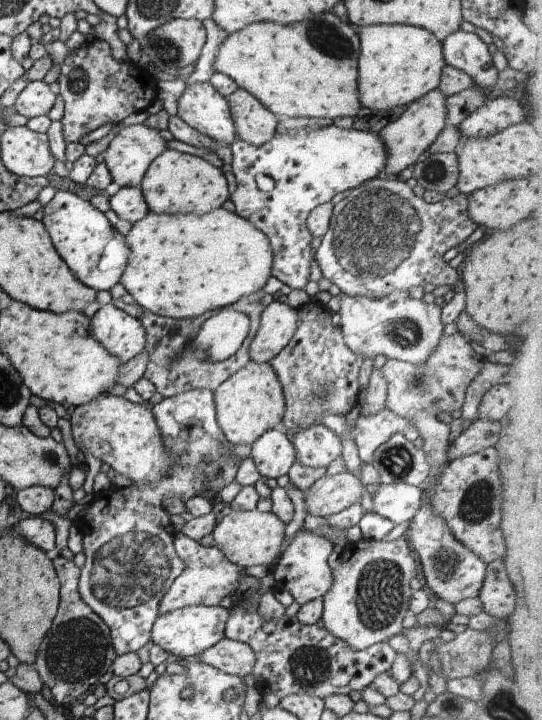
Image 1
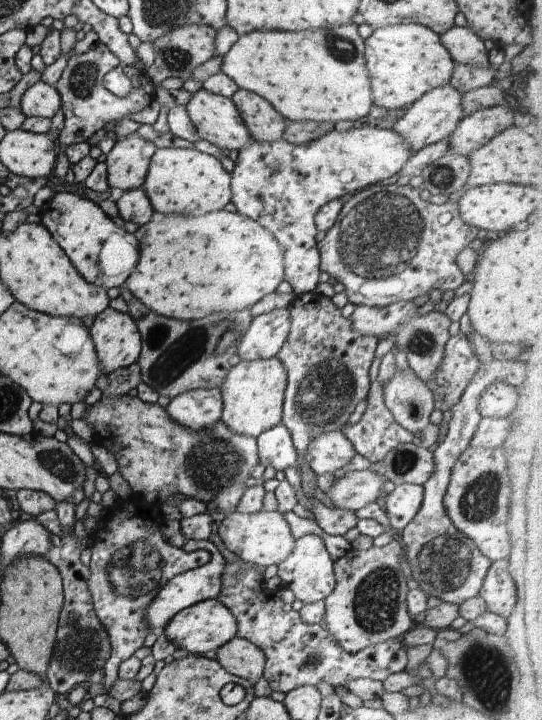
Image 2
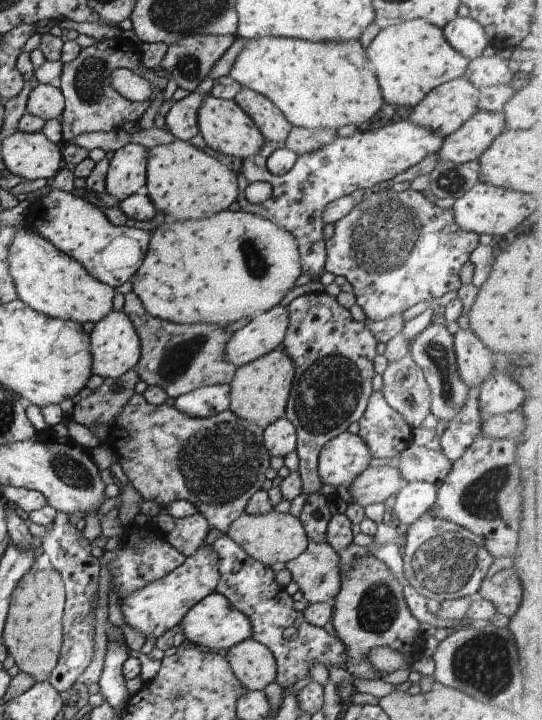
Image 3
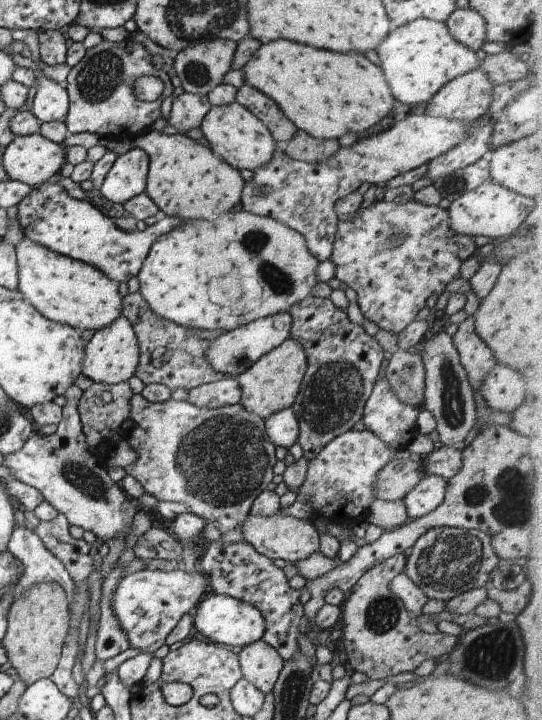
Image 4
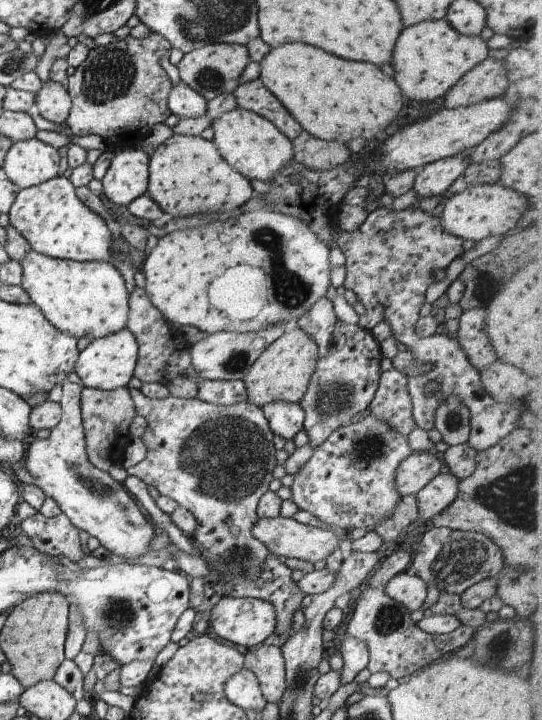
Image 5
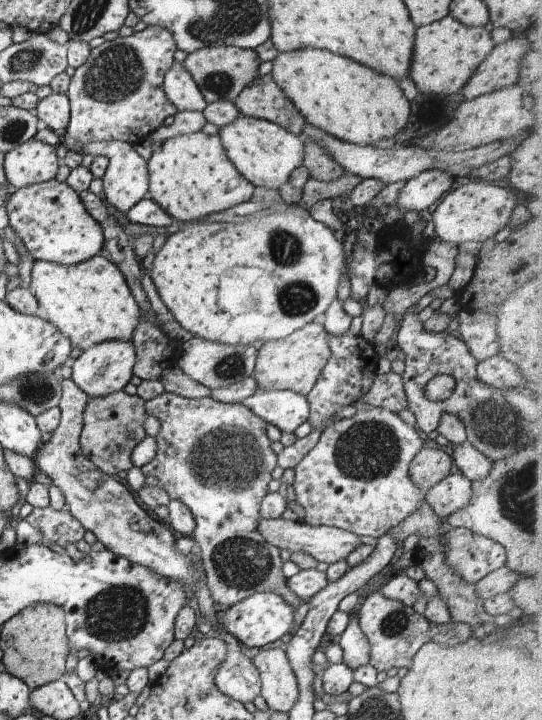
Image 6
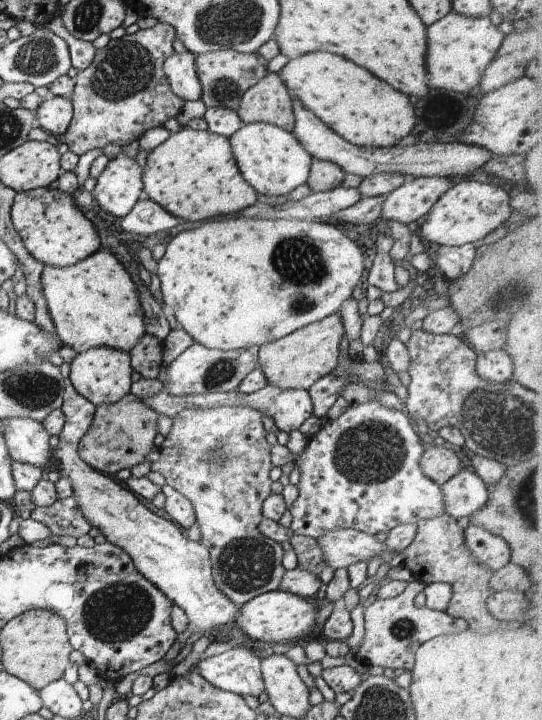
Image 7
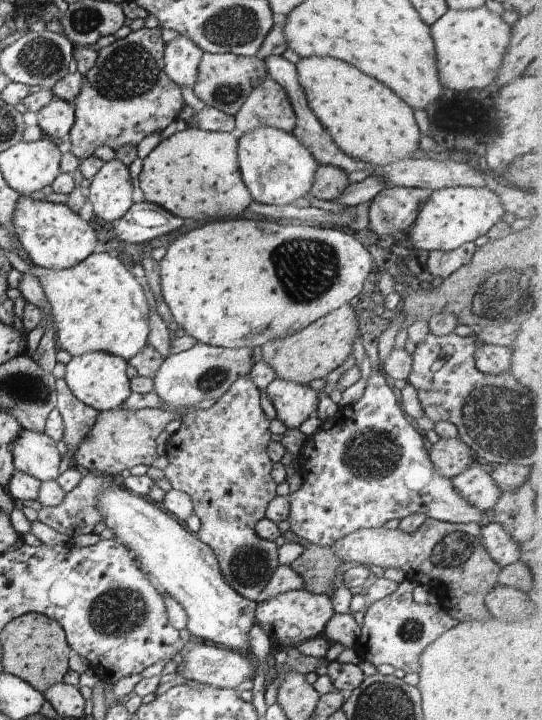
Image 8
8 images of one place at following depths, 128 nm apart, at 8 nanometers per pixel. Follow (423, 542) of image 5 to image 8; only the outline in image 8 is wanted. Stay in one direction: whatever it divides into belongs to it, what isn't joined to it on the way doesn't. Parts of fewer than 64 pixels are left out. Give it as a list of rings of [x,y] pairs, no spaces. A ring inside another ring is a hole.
[[[484,523],[479,539],[490,558],[502,568],[519,560],[519,546],[501,524]]]

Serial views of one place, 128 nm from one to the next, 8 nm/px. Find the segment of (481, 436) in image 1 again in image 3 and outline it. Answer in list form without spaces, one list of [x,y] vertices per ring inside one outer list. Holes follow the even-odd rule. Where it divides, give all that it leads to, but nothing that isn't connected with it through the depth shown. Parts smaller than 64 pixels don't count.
[[[520,408],[505,415],[487,416],[481,423],[481,434],[491,439],[518,440],[525,425]]]

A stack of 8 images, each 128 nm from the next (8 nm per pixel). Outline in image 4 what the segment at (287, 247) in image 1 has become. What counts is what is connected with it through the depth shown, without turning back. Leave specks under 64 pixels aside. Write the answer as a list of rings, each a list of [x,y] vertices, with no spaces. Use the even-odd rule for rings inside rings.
[[[410,114],[410,116],[408,116],[408,118],[404,118],[402,122],[394,124],[392,128],[388,128],[388,130],[386,130],[384,134],[374,134],[374,136],[370,136],[370,140],[358,139],[356,143],[352,144],[351,146],[341,147],[337,150],[337,153],[334,153],[331,157],[326,158],[326,160],[321,160],[320,162],[306,162],[291,159],[284,153],[284,150],[282,149],[282,144],[278,143],[276,146],[276,151],[274,151],[273,157],[265,165],[259,166],[259,168],[254,171],[254,176],[252,176],[252,179],[246,182],[246,188],[241,196],[243,210],[251,212],[255,215],[264,215],[265,217],[272,217],[274,220],[277,220],[278,222],[283,222],[284,224],[286,224],[286,226],[292,228],[292,230],[299,232],[305,238],[308,250],[319,260],[319,262],[324,262],[324,260],[328,260],[330,258],[330,255],[332,254],[335,232],[337,229],[337,224],[339,223],[338,214],[335,211],[335,202],[337,200],[340,200],[340,198],[348,196],[348,194],[350,194],[351,192],[356,191],[356,189],[361,184],[364,184],[364,182],[369,182],[372,185],[377,185],[379,182],[387,183],[389,180],[392,180],[395,176],[404,174],[405,172],[415,169],[416,167],[422,166],[423,164],[428,165],[431,160],[434,160],[437,156],[444,154],[444,152],[446,152],[448,149],[451,149],[453,146],[456,146],[456,144],[460,143],[461,140],[471,131],[471,128],[474,125],[477,125],[477,122],[479,120],[480,119],[477,119],[476,121],[466,122],[457,121],[454,119],[447,119],[444,117],[424,116],[424,114],[420,114],[420,116],[418,116],[418,114]],[[260,186],[266,186],[266,189],[268,190],[268,193],[266,195],[258,196],[258,194],[256,194]]]

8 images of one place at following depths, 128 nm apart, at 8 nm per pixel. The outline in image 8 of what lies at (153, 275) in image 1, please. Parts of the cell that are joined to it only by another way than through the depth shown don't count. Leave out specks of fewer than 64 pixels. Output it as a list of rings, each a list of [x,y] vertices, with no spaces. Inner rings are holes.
[[[238,219],[229,221],[209,221],[202,228],[196,228],[193,231],[182,234],[168,246],[167,252],[163,259],[159,262],[161,272],[161,292],[163,298],[170,308],[174,324],[178,327],[179,332],[193,336],[199,343],[212,345],[213,347],[226,347],[229,349],[239,349],[248,347],[251,349],[256,346],[265,345],[266,342],[281,339],[297,333],[299,330],[306,328],[311,322],[318,320],[320,317],[326,316],[328,313],[334,312],[340,306],[346,305],[360,294],[362,285],[371,274],[373,258],[371,254],[364,248],[364,245],[352,238],[350,234],[345,234],[342,230],[321,228],[318,226],[309,226],[306,224],[280,224],[273,220],[266,224],[268,236],[258,232],[254,224],[250,224],[248,219]]]

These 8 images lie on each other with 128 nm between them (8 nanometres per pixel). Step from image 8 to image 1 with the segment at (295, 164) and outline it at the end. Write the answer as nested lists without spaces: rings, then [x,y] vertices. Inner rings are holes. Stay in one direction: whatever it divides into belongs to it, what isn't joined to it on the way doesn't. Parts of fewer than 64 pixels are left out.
[[[208,81],[186,85],[178,101],[177,115],[218,144],[232,144],[236,140],[227,98]]]

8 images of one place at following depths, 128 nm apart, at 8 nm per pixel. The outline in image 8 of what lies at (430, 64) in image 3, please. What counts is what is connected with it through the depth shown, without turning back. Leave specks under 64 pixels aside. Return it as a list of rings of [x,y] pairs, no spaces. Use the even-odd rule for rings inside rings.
[[[486,5],[480,8],[459,11],[448,9],[433,25],[432,38],[436,46],[437,76],[444,88],[474,90],[494,82],[501,69],[506,49],[511,39],[512,18],[490,12]]]

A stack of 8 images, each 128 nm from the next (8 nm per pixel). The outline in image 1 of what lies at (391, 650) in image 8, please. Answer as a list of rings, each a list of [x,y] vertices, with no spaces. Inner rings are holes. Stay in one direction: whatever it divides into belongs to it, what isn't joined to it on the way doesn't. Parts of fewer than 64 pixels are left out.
[[[406,536],[388,541],[360,540],[346,549],[340,565],[333,570],[334,583],[322,597],[321,618],[324,628],[357,651],[401,634],[404,616],[410,613],[409,602],[415,585],[416,562],[410,552],[411,549]]]

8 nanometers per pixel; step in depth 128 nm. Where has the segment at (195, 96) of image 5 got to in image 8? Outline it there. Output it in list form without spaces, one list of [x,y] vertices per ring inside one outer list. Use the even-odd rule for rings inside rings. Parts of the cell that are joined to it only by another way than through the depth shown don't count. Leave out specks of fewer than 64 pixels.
[[[180,37],[167,44],[163,56],[165,73],[180,88],[194,88],[203,52],[192,40]]]

